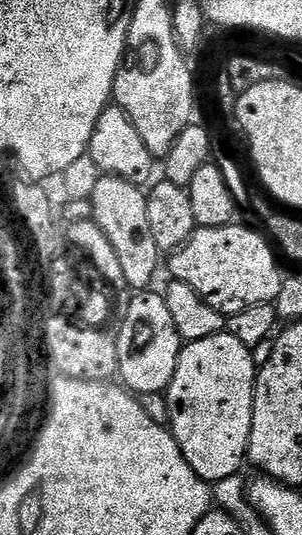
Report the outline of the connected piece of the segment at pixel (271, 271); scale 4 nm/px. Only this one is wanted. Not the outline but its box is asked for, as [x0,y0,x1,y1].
[168,226,283,317]

